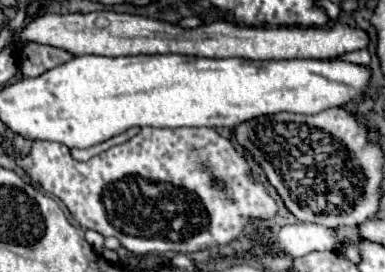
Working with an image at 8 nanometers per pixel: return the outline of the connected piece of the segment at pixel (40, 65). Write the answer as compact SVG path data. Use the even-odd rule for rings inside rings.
M26 42L24 48L18 52L20 58L20 72L22 76L40 76L46 70L60 66L72 58L70 52L54 48L54 46L42 46L34 42Z

